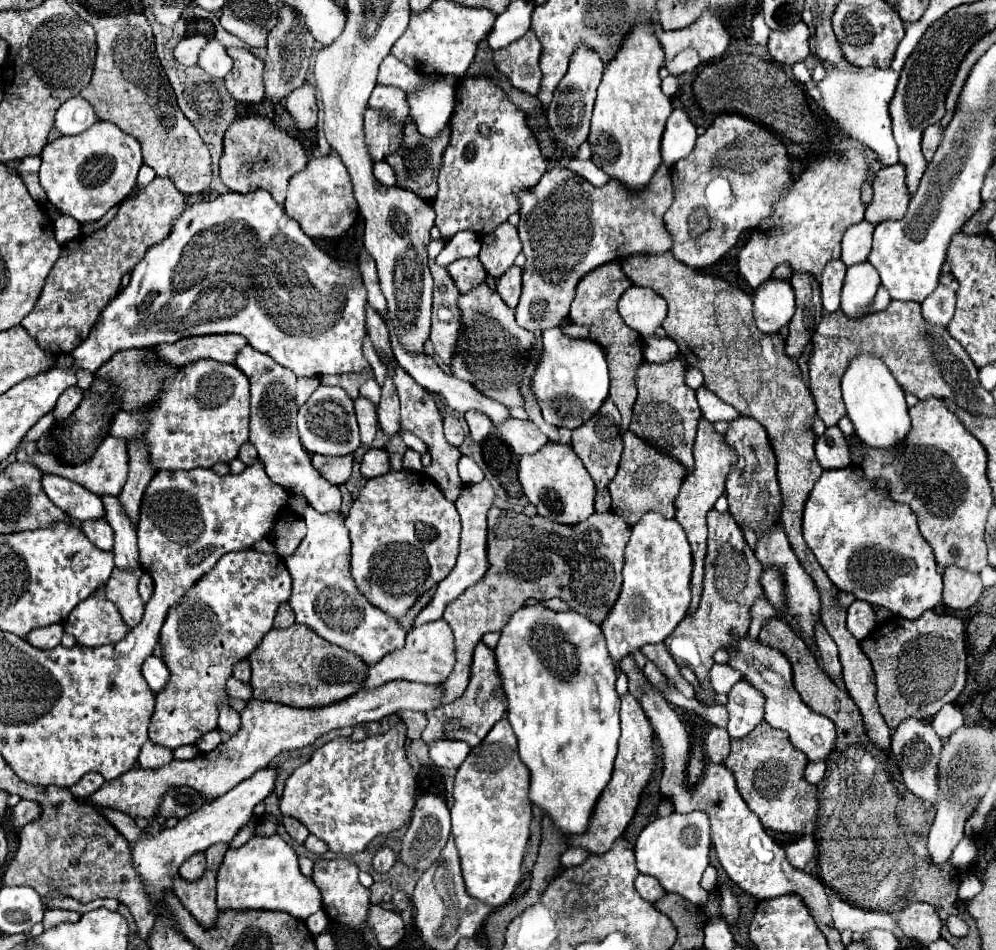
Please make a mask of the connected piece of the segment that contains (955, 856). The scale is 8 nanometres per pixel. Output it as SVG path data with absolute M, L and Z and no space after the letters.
M970 838L960 840L960 844L954 848L950 862L958 868L958 870L966 870L968 864L974 860L976 856L976 844Z

